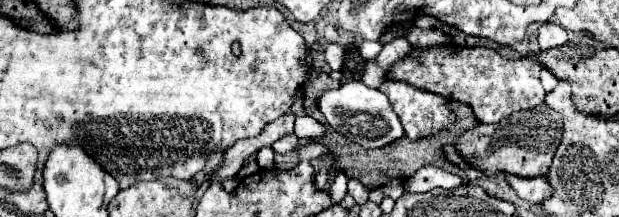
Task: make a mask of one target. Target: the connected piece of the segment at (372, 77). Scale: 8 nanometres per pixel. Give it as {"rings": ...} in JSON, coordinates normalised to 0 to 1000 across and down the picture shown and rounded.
{"rings":[[[591,295],[585,369],[588,369],[588,387],[591,387],[595,406],[611,406],[614,387],[624,378],[624,350],[620,350],[620,332],[614,332],[611,304],[604,304],[604,295]]]}

